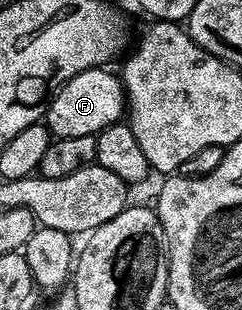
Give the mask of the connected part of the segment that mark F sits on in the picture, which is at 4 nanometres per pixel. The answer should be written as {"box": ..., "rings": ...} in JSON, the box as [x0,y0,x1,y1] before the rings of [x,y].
{"box":[45,65,125,138],"rings":[[[103,65],[85,69],[52,95],[47,104],[45,126],[54,138],[96,136],[124,118],[125,92],[122,78],[116,72],[114,75],[107,70],[111,69]]]}

